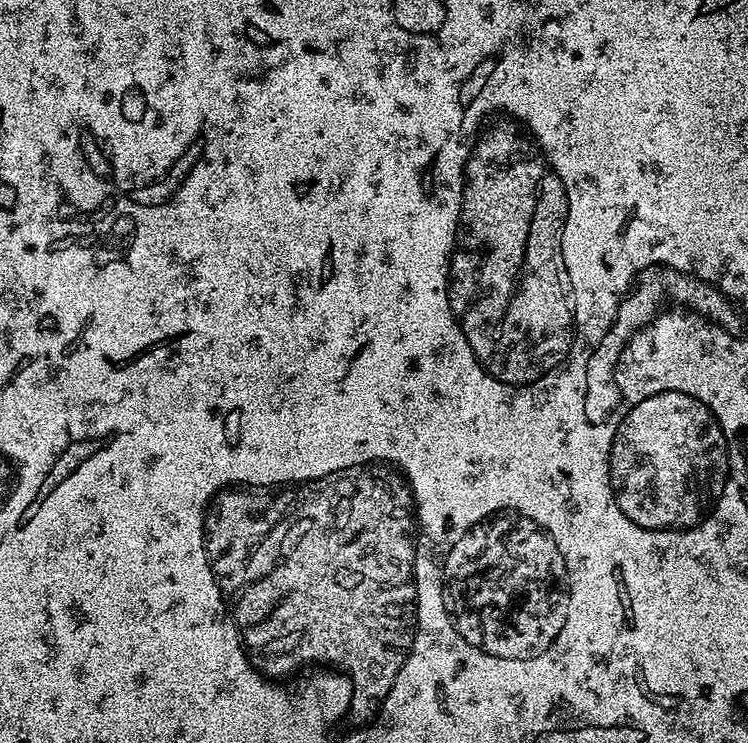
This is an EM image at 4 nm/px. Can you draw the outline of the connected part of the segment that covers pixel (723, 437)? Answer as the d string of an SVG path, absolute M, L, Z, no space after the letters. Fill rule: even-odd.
M658 390L650 398L642 398L638 406L634 406L618 422L618 430L614 430L614 442L610 442L610 454L604 463L604 477L608 480L608 496L612 496L612 508L632 524L632 528L640 528L640 532L672 532L672 536L688 536L688 532L696 532L696 528L704 528L716 512L720 512L720 500L724 500L724 492L728 492L728 484L732 484L732 440L728 440L728 428L724 428L724 420L706 406L706 402L698 402L690 394L682 394L682 390Z

